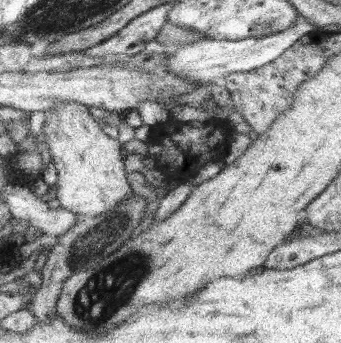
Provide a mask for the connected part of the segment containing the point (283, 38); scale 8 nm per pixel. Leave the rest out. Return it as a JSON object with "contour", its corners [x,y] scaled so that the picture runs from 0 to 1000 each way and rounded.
{"contour":[[[880,47],[845,85],[765,111],[724,108],[707,117],[625,117],[598,111],[569,125],[519,131],[525,140],[490,155],[496,204],[566,239],[610,248],[622,239],[654,239],[669,216],[730,210],[815,172],[850,134],[862,131],[886,105],[935,85],[900,50]]]}

